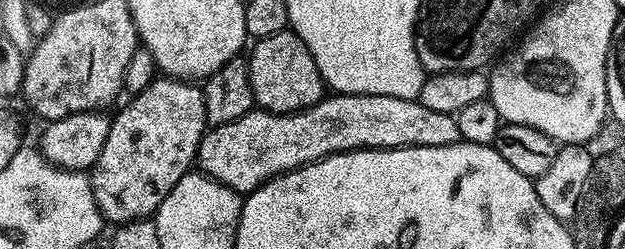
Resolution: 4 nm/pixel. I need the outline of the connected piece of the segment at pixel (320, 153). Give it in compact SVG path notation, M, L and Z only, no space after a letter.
M333 93L303 112L271 114L254 108L230 124L211 127L200 141L196 162L212 180L247 196L279 174L321 162L332 154L351 150L397 150L399 146L445 146L459 141L455 114L430 112L430 108L417 99Z

